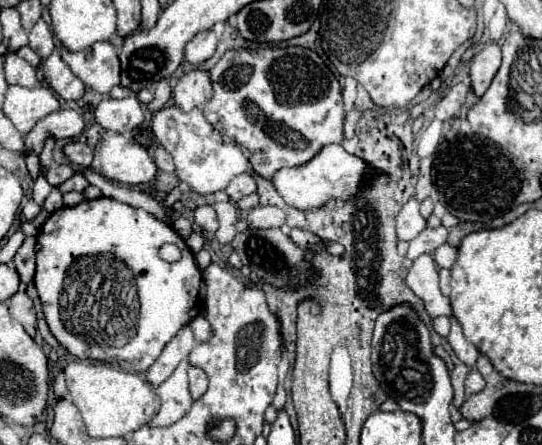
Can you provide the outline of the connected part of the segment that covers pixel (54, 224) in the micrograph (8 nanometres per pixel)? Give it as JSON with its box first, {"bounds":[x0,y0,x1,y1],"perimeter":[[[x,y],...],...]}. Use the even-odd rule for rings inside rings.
{"bounds":[34,197,206,373],"perimeter":[[[108,197],[82,201],[82,205],[62,207],[50,213],[36,235],[34,285],[42,301],[46,323],[62,347],[80,359],[106,361],[122,365],[126,371],[140,373],[148,371],[178,329],[200,313],[200,305],[204,305],[200,291],[206,291],[202,271],[196,265],[192,251],[168,223],[144,209]],[[164,243],[174,243],[182,249],[182,259],[178,263],[160,259],[158,249]]]}

